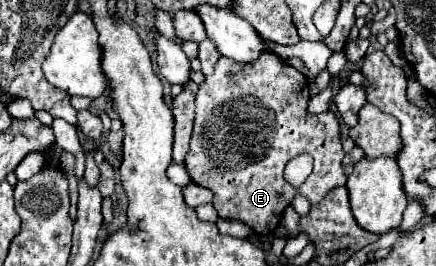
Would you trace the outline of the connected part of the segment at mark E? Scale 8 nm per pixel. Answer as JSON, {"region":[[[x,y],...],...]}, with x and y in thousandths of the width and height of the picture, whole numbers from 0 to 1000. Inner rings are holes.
{"region":[[[601,203],[596,226],[578,241],[550,241],[514,211],[495,233],[491,278],[472,286],[472,308],[459,323],[450,353],[450,459],[436,571],[427,586],[427,639],[450,692],[482,707],[495,729],[491,782],[505,820],[550,827],[569,842],[578,865],[587,865],[587,880],[596,887],[628,872],[642,850],[651,789],[670,767],[679,737],[679,707],[651,677],[651,632],[670,594],[688,579],[711,579],[720,594],[716,654],[683,707],[683,729],[702,737],[716,774],[748,744],[748,729],[771,699],[794,692],[794,662],[780,624],[789,594],[780,459],[771,429],[757,414],[711,429],[706,383],[711,331],[702,286],[633,203]],[[523,271],[541,271],[541,316],[528,316],[518,286]]]}

